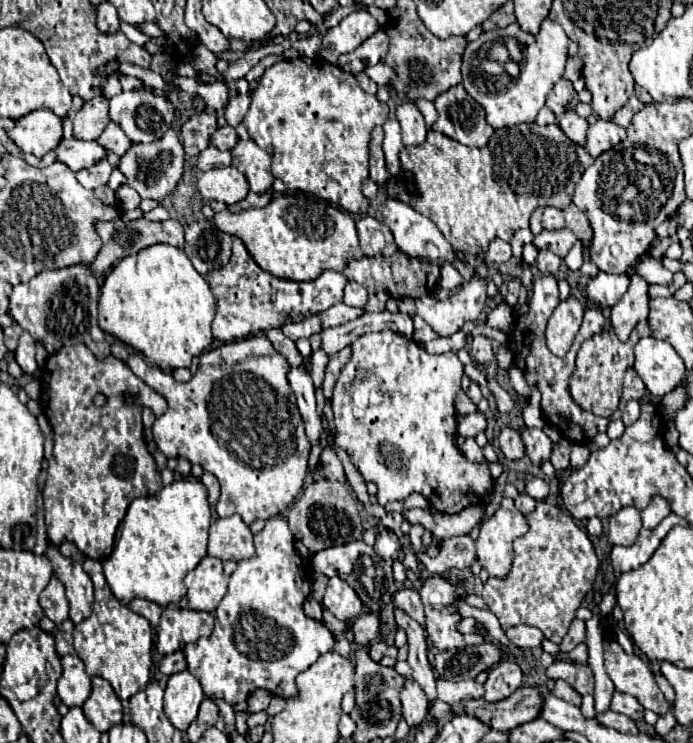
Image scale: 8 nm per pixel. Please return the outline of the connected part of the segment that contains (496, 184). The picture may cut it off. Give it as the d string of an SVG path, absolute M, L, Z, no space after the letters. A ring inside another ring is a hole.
M531 122L495 130L489 148L469 148L429 130L423 146L407 146L401 152L401 164L413 172L421 198L413 198L405 190L405 182L395 180L387 182L387 194L431 218L457 252L477 256L487 252L491 240L501 238L509 242L519 228L529 228L533 210L541 206L565 210L571 204L569 178L573 194L575 184L583 170L593 164L593 158L585 154L583 146L571 142L557 124L537 126ZM511 178L515 178L515 190L509 182Z

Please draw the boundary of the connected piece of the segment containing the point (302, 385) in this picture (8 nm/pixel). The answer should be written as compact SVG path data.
M303 366L291 368L289 384L297 396L297 406L299 406L299 412L303 416L303 422L305 422L307 438L313 446L317 446L323 428L321 428L321 418L319 418L317 406L315 406L315 386L313 386L309 370Z

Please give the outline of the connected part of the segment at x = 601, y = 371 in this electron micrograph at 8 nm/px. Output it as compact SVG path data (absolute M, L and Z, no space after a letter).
M639 322L631 334L631 340L625 344L617 340L617 336L613 334L613 328L609 328L609 326L603 330L603 334L597 334L591 340L585 340L583 346L579 348L577 368L571 376L571 386L569 386L575 402L579 402L579 406L583 406L585 410L591 410L593 414L609 418L619 406L621 388L623 388L623 374L635 362L633 346L637 344L639 338L649 336L649 334L651 334L651 330L649 330L647 322Z

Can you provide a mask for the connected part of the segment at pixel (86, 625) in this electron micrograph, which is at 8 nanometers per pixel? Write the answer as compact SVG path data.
M85 560L83 570L91 576L94 586L93 614L75 624L75 652L85 662L89 676L105 678L113 686L119 700L131 698L149 682L153 628L147 618L135 614L111 594L99 560Z

